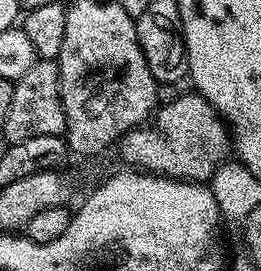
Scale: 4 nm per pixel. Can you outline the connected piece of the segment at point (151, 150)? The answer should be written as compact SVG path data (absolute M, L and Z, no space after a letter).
M181 93L178 98L164 103L153 114L151 120L128 132L118 144L118 152L125 159L127 166L154 175L165 175L168 179L185 179L188 183L204 183L211 180L212 175L221 163L225 162L224 151L231 152L234 144L230 138L229 128L223 119L201 95Z

